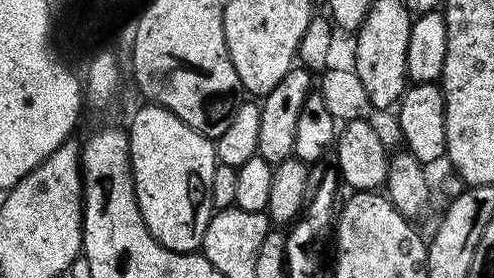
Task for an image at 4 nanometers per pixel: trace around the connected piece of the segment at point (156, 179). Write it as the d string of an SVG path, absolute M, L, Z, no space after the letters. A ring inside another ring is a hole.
M146 103L127 124L129 134L129 157L133 167L133 189L137 195L139 214L147 230L167 250L176 252L197 252L203 242L203 234L214 214L211 202L211 174L218 166L217 150L214 141L208 136L191 130L171 110L160 108L157 104Z

